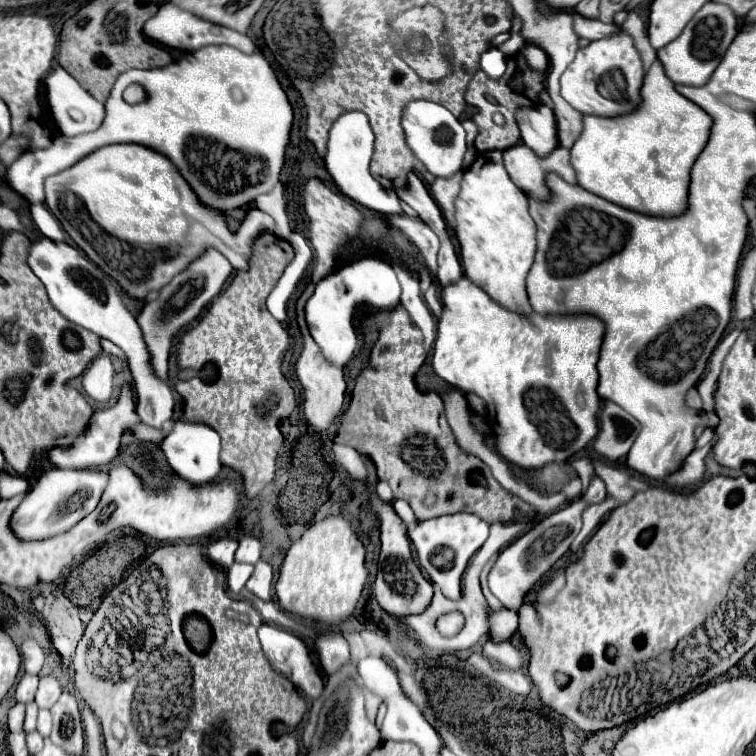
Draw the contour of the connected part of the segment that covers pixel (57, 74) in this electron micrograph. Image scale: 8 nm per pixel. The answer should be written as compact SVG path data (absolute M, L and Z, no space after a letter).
M54 67L46 79L46 101L48 101L56 127L66 137L96 131L104 119L104 105L96 101L88 91L84 91L80 83L70 73L66 73L62 67Z

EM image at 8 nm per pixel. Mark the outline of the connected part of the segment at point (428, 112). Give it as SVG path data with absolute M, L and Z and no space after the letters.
M416 99L402 109L402 129L406 145L424 163L424 167L436 177L452 177L462 169L462 159L466 153L466 131L462 123L442 105Z

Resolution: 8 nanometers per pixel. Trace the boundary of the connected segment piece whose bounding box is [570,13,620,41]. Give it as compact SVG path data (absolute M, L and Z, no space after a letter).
M570 13L570 15L574 19L574 31L580 37L588 39L588 41L596 41L596 39L604 39L608 35L616 35L616 31L620 29L614 23L612 25L606 25L606 23L598 21L598 19L584 19L584 17L576 15L576 13Z

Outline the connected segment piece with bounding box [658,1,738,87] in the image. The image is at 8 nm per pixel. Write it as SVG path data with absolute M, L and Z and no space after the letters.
M708 1L684 27L680 37L658 51L658 59L662 61L664 71L670 77L670 81L680 83L680 85L700 87L708 83L710 75L722 61L728 45L732 43L736 35L738 35L738 19L732 13L732 9L728 5Z

